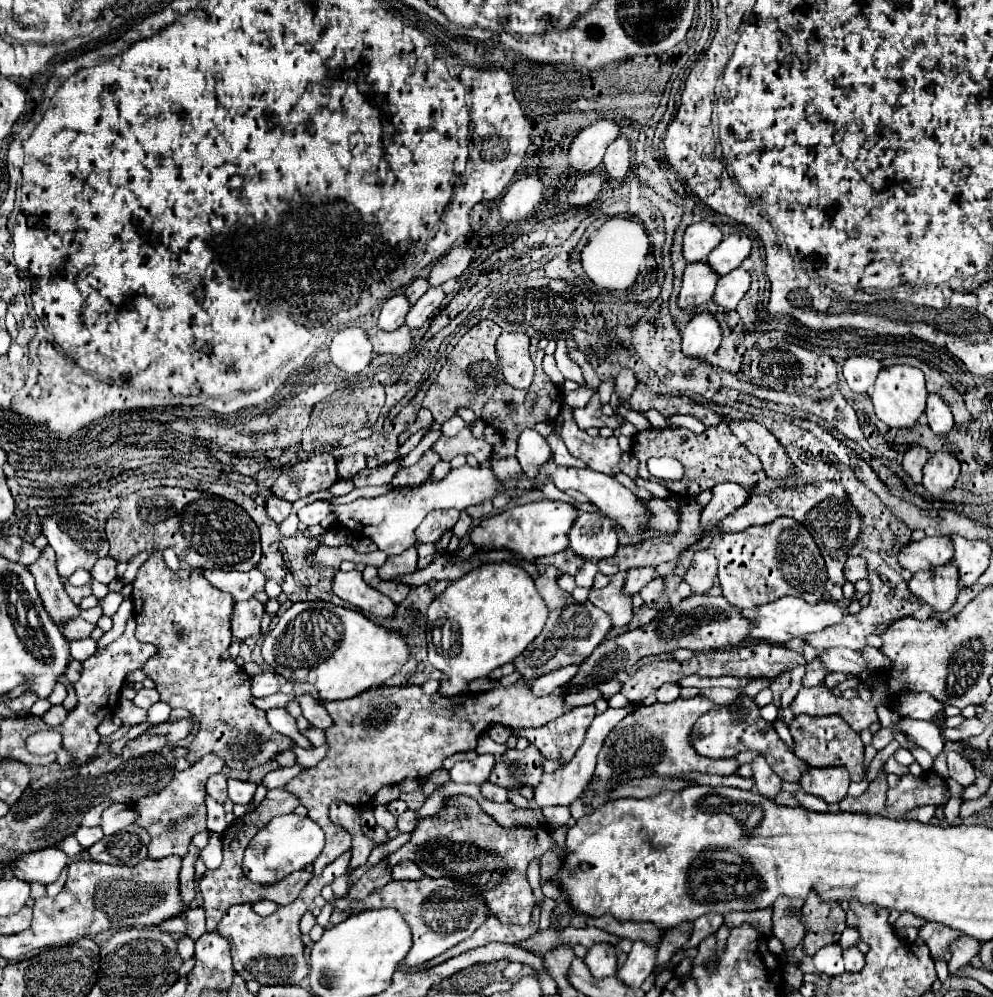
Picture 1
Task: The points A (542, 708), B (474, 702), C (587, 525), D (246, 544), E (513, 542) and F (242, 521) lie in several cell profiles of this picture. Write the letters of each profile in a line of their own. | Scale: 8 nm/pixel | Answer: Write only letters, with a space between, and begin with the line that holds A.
A B
C
D F
E

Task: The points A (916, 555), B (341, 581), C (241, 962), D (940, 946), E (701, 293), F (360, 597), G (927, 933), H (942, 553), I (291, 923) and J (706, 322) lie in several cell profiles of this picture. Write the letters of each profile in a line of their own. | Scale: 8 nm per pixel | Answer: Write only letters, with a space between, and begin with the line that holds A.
A H
B F
C I
D G
E
J

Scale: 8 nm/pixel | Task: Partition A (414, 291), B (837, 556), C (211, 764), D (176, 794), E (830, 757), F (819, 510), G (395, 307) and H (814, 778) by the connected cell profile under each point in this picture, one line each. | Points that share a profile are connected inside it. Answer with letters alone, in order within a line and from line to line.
A
B F
C D
E
G
H

